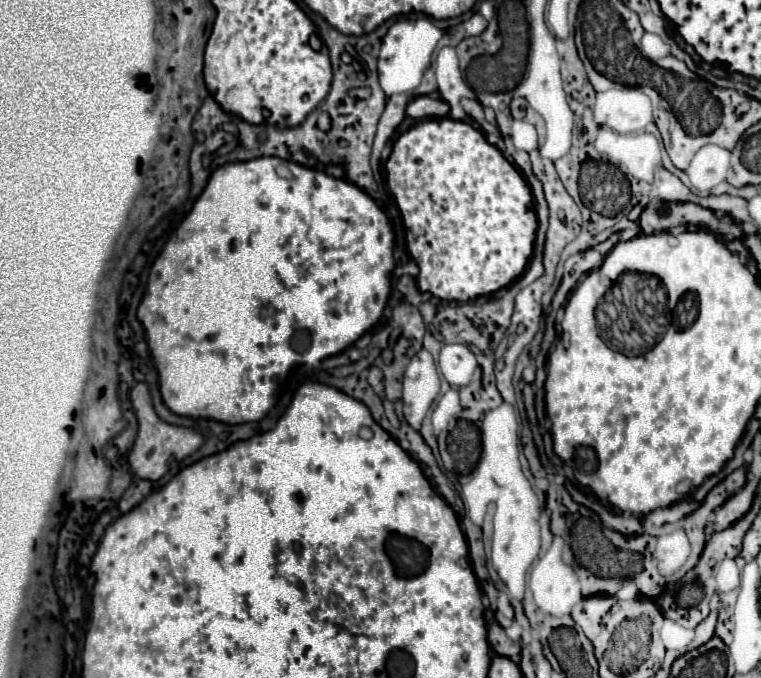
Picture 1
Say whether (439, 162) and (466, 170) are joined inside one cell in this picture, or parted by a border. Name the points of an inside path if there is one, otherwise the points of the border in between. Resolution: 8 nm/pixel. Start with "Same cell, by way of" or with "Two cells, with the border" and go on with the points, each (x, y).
Same cell, by way of (451, 163)

